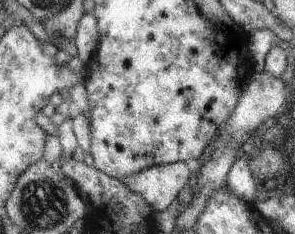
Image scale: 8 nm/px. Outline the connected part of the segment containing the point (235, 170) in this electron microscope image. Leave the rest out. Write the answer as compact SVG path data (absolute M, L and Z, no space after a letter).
M240 155L231 164L225 176L225 184L229 188L229 192L233 196L237 196L239 200L245 200L249 204L255 206L255 180L254 176L251 174L249 167L247 166L247 161L245 155Z

